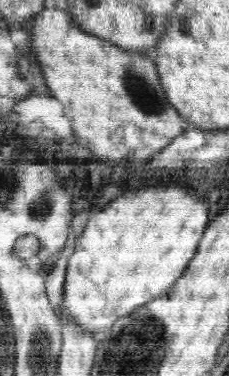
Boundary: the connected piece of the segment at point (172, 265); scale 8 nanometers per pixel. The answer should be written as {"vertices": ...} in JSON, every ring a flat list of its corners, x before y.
{"vertices":[[159,184,114,194,103,212,93,214,67,263,67,278,62,303,54,309,59,324,76,322,82,330,97,334,109,330,117,320,130,315,138,308,159,296,165,296,183,275,199,242,210,224,210,206,203,195,185,190,181,184]]}

